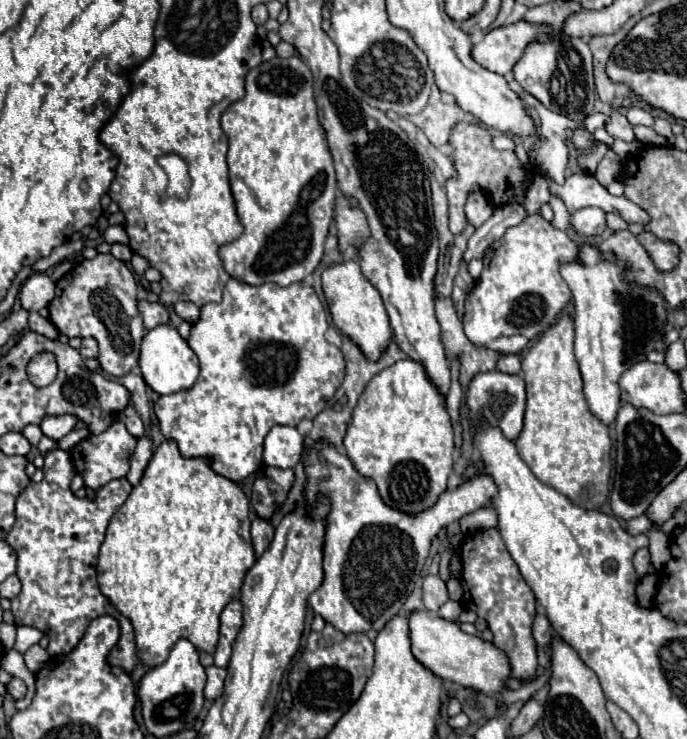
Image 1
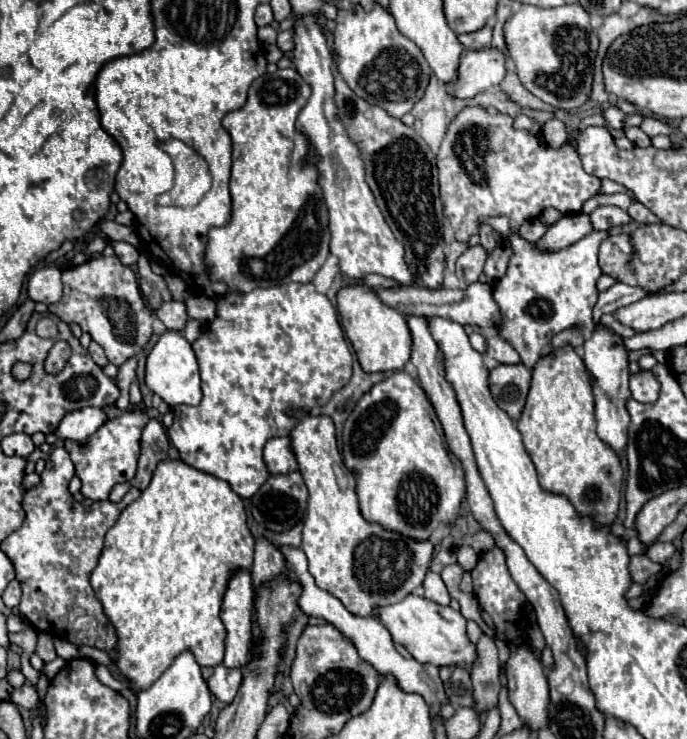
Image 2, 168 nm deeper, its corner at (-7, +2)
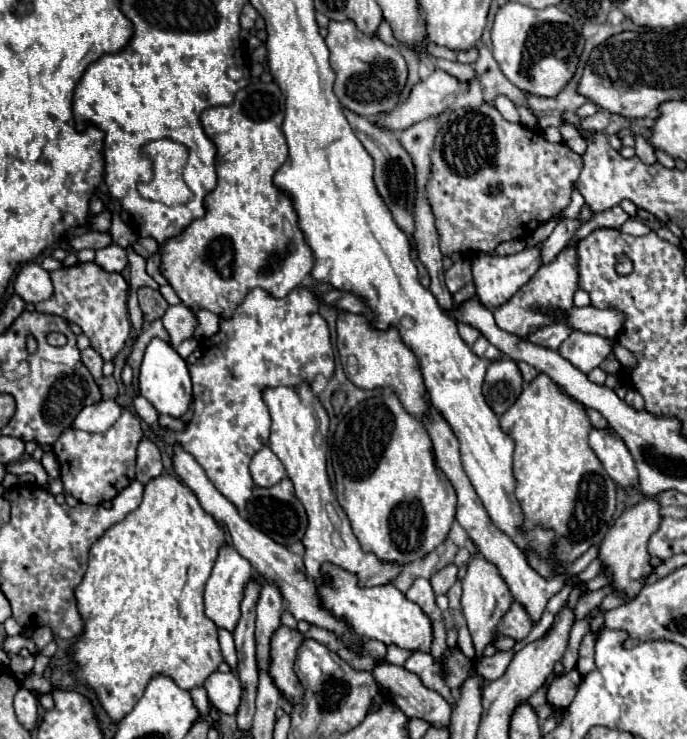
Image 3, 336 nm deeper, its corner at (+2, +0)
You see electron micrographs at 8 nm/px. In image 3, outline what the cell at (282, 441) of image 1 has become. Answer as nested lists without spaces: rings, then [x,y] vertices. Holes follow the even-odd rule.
[[[269,446],[261,448],[251,458],[249,470],[251,470],[255,486],[263,486],[263,488],[269,488],[269,486],[277,484],[285,476],[285,466],[281,464],[281,460],[273,454],[273,450]]]

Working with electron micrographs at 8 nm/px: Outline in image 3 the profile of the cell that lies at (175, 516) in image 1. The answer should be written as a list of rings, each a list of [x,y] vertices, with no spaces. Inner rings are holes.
[[[161,474],[145,484],[139,508],[111,526],[91,546],[87,572],[75,590],[77,608],[85,622],[83,636],[73,648],[73,658],[79,662],[75,674],[97,692],[113,720],[121,720],[131,712],[153,676],[167,674],[183,690],[191,690],[201,686],[223,662],[217,626],[205,616],[203,590],[217,552],[225,544],[223,526],[201,508],[197,496],[177,476]]]

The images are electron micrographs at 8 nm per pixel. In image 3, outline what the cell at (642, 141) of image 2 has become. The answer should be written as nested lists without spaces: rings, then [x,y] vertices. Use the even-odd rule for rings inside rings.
[[[635,136],[635,152],[637,152],[637,156],[639,156],[645,164],[657,162],[655,152],[653,152],[653,146],[651,146],[649,140],[643,138],[643,136]]]

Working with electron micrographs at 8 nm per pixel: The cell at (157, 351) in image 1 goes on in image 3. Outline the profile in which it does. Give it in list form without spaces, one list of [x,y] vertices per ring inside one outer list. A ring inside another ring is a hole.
[[[153,338],[149,342],[141,364],[141,372],[139,372],[139,390],[141,390],[141,396],[145,396],[159,414],[169,414],[173,418],[179,418],[189,410],[189,402],[191,402],[189,368],[169,342],[161,338]]]

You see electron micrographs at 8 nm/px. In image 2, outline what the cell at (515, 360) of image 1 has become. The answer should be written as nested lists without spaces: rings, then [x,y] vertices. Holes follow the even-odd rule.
[[[492,334],[488,338],[486,352],[500,364],[518,364],[520,362],[518,352],[504,338],[498,338],[498,334]]]

